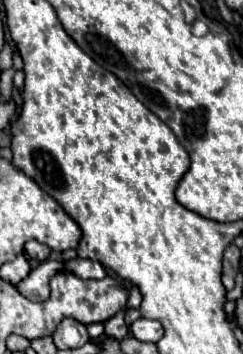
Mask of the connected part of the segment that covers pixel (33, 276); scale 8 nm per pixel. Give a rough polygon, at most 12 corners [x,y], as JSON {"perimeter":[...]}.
{"perimeter":[[62,262],[38,264],[16,288],[32,302],[48,300],[50,278]]}

